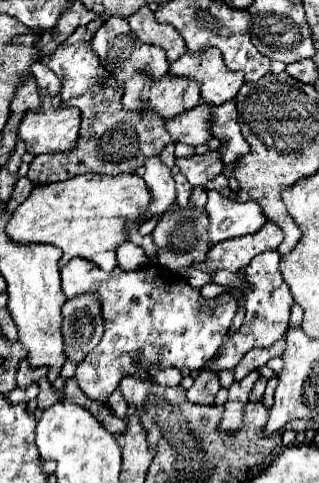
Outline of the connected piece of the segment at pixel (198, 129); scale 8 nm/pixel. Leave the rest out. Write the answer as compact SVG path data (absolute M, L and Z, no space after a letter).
M203 102L195 110L183 112L179 116L175 116L173 120L169 120L165 124L165 128L171 134L173 142L183 142L183 144L189 144L193 148L203 146L213 138L213 134L211 134L211 110Z

